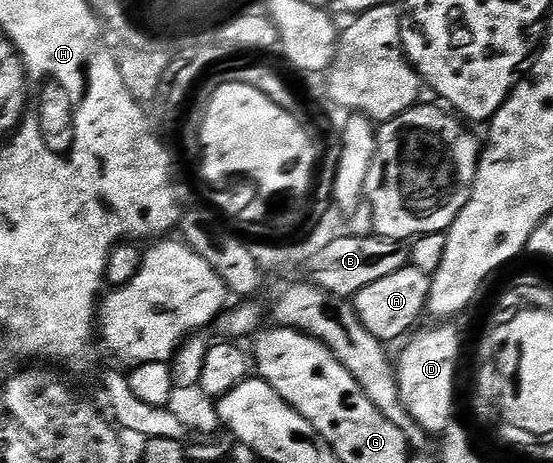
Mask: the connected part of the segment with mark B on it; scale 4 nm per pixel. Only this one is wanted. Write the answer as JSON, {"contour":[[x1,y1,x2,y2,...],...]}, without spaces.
{"contour":[[351,235,337,239,328,244,318,255,306,264,307,280,330,295,338,295,345,299,355,298,362,287,370,287,378,279,386,279,386,275,394,275,394,271,409,268,410,249,403,241,386,239,385,237,353,237]]}

